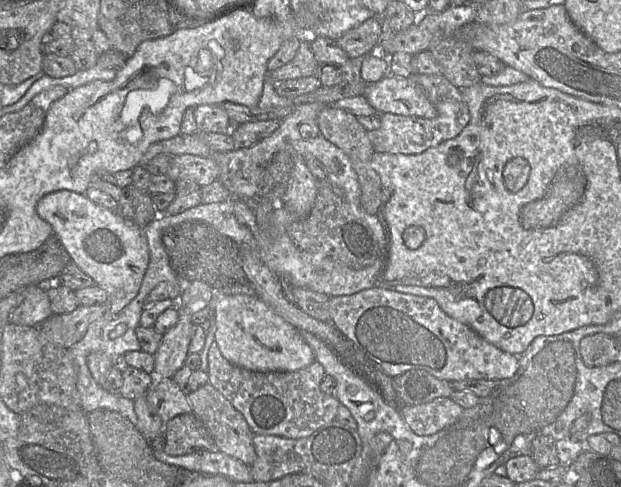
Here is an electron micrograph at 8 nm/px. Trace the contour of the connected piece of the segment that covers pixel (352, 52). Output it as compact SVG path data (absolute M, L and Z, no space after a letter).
M373 17L347 31L336 42L349 58L357 58L375 52L380 37L380 17Z

